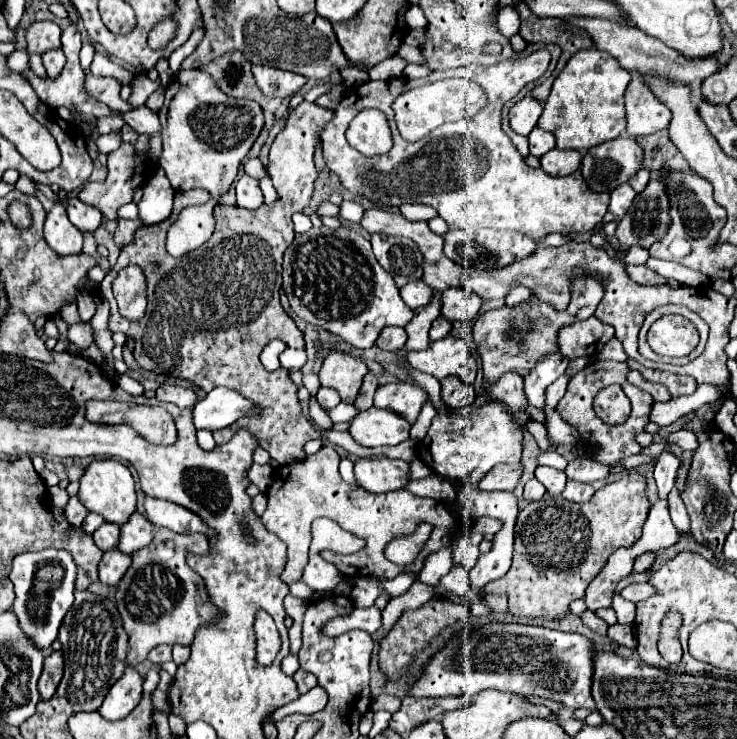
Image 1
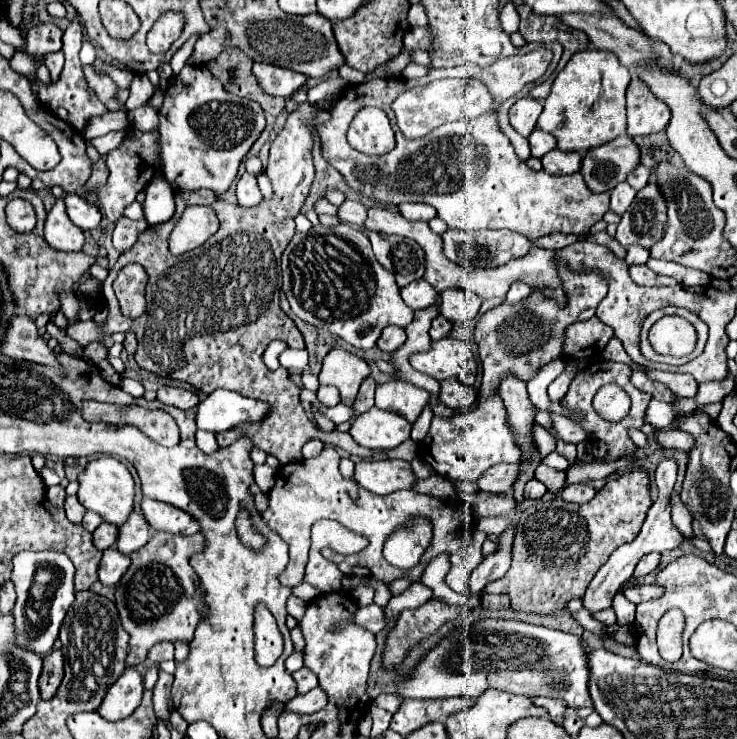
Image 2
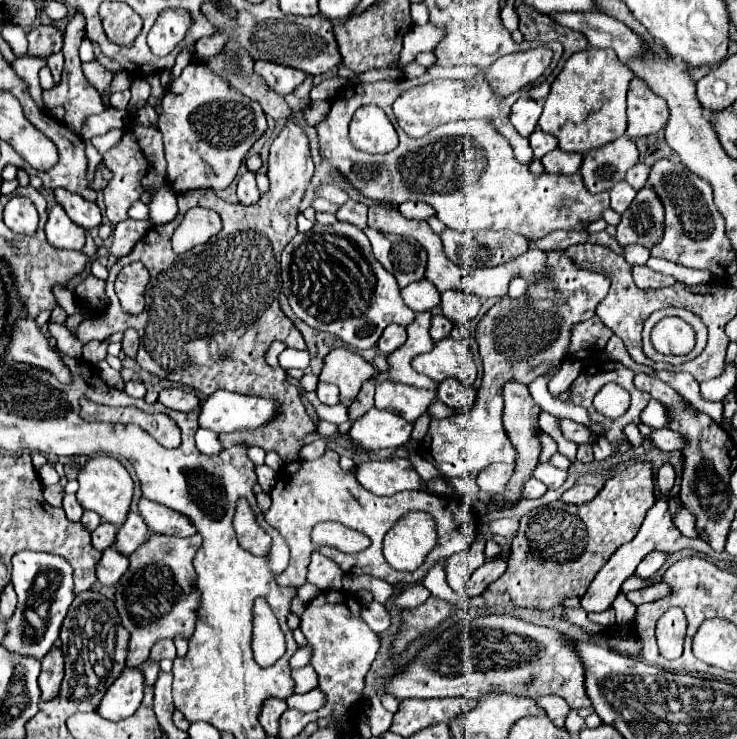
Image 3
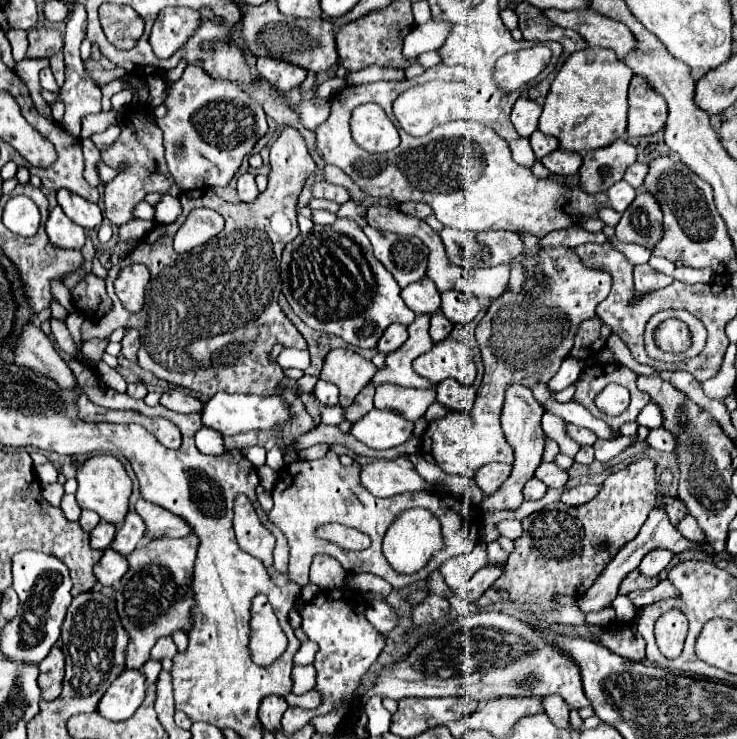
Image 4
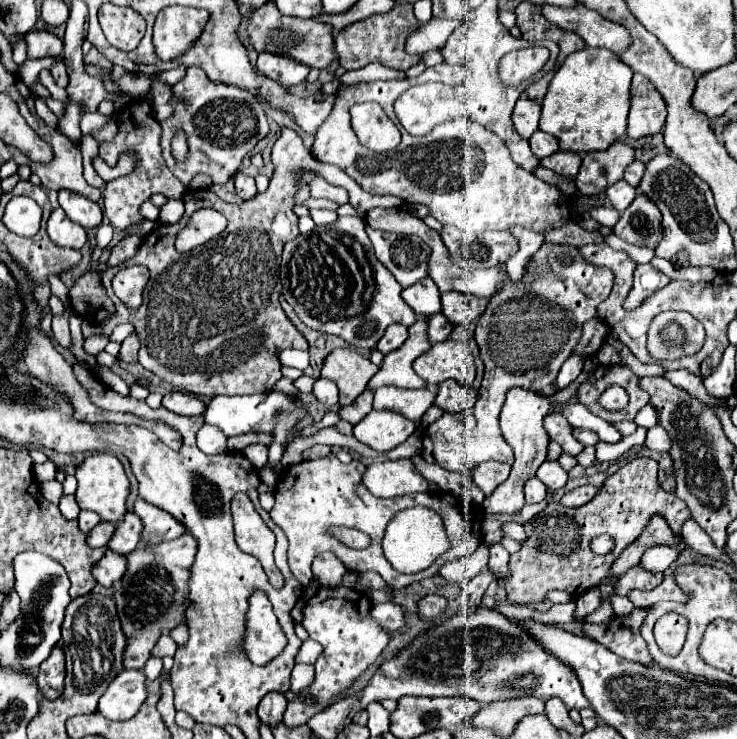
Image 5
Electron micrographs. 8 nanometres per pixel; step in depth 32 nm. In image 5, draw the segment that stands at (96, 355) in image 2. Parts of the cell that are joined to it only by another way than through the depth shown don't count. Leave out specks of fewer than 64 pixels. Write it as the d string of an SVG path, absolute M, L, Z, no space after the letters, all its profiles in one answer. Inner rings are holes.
M102 334L90 336L90 338L86 338L86 342L84 342L84 350L86 350L88 354L96 356L100 350L104 350L106 344L108 344L108 336L102 336Z

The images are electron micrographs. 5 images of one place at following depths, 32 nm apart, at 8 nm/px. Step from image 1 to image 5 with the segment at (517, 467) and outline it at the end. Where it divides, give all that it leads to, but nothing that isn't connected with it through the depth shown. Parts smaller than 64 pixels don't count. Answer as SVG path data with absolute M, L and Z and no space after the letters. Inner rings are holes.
M480 462L478 466L474 466L472 470L472 478L476 482L476 486L480 486L480 490L490 496L496 486L500 486L510 474L510 466L508 464L502 464L502 462Z

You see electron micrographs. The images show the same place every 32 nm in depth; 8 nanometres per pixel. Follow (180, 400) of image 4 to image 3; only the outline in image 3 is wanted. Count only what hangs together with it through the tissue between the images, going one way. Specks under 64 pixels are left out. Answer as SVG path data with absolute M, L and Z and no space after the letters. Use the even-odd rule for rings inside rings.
M166 388L160 392L158 398L166 408L178 410L178 412L190 412L200 408L200 398L194 392L186 392L180 388Z

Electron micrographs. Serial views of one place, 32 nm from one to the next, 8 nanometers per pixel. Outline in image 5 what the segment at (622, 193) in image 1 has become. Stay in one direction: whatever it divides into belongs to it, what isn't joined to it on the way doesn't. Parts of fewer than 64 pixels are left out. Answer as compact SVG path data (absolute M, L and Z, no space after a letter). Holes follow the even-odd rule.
M618 180L616 184L612 184L612 186L606 190L606 196L608 196L610 204L612 204L618 212L624 212L624 208L628 208L630 202L634 200L636 190L634 190L634 186L630 186L626 180Z

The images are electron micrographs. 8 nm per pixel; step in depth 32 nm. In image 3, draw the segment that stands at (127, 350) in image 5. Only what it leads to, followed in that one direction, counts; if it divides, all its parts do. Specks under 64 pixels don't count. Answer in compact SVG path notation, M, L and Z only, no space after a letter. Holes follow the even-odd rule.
M127 329L124 332L122 340L122 352L128 356L128 358L134 358L136 352L138 352L140 340L138 333L134 329Z

